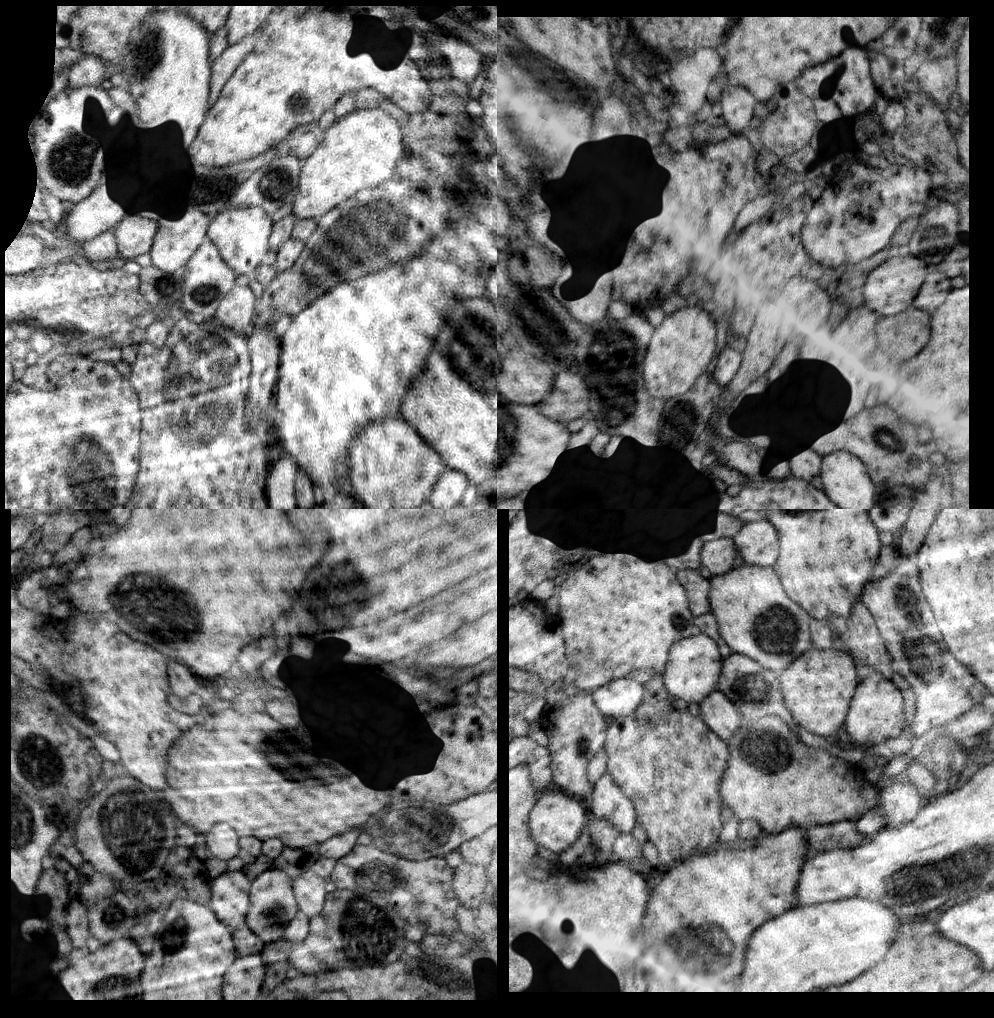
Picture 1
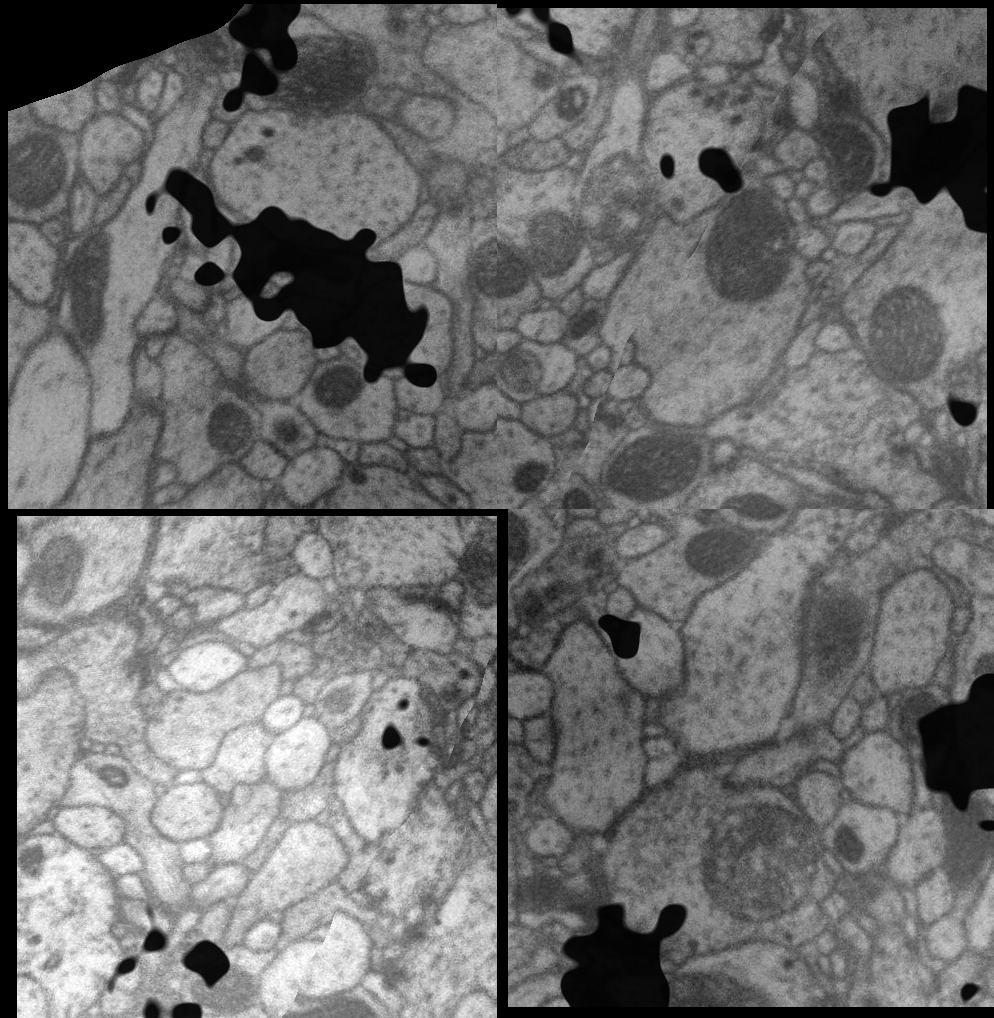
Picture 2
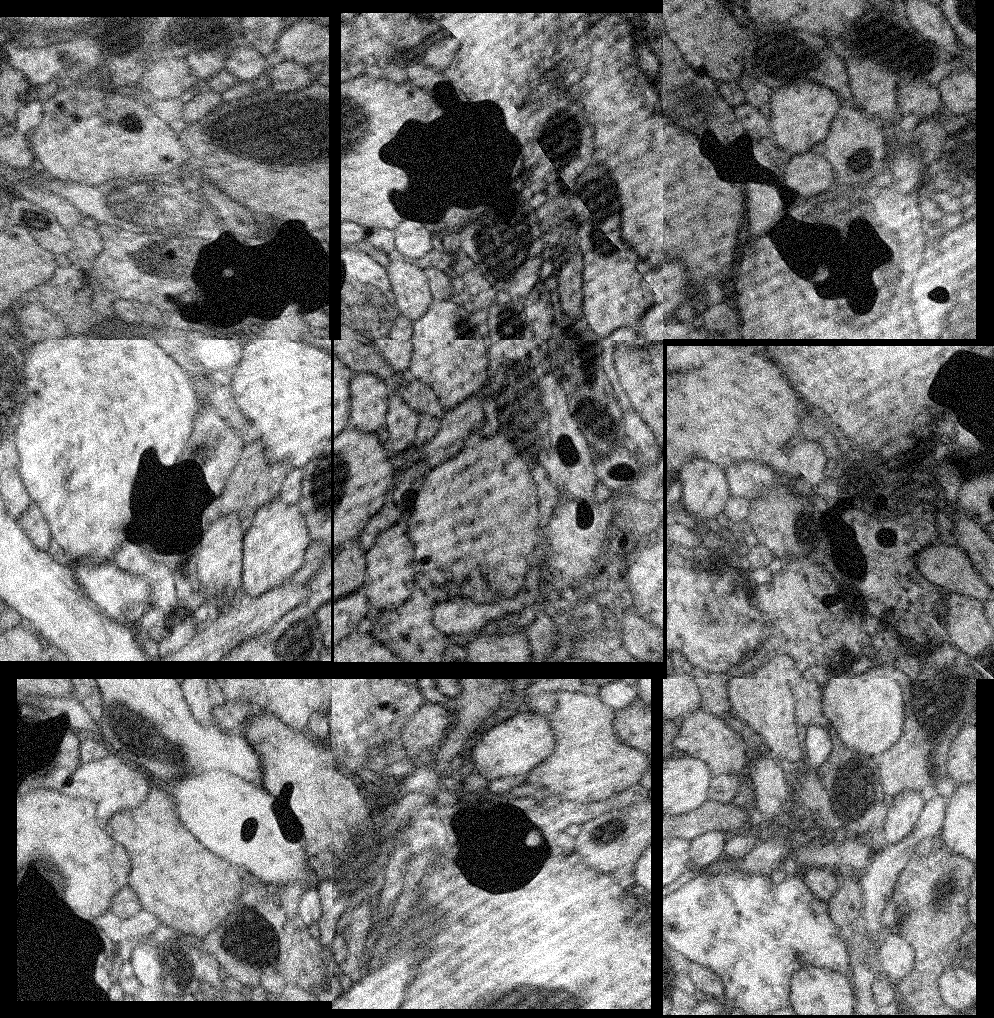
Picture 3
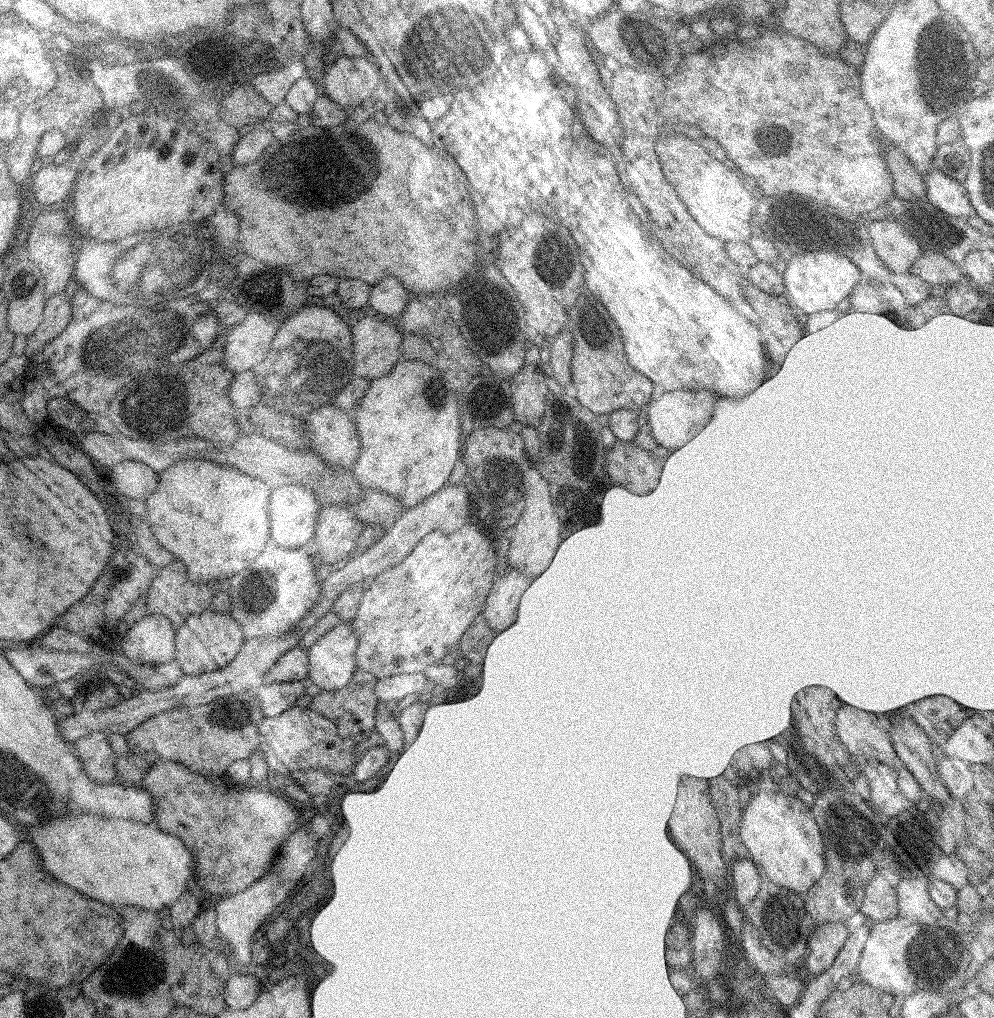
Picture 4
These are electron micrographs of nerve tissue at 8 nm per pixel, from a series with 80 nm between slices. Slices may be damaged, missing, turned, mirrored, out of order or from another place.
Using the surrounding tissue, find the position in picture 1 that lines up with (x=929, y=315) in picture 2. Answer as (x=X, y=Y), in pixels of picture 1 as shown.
(x=170, y=583)

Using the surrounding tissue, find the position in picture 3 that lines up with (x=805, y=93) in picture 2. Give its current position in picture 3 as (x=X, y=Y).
(x=96, y=64)

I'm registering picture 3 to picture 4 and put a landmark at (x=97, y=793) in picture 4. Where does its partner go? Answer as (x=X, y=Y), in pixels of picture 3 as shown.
(x=203, y=741)

